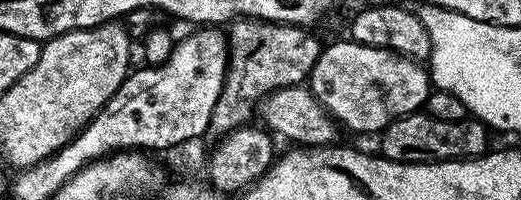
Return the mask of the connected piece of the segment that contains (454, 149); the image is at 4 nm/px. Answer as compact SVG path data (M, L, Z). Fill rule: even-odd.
M414 112L396 118L380 131L380 153L393 162L431 162L440 160L451 162L463 158L478 157L490 149L490 127L467 116L462 122L448 122L447 120L434 120L428 112Z

